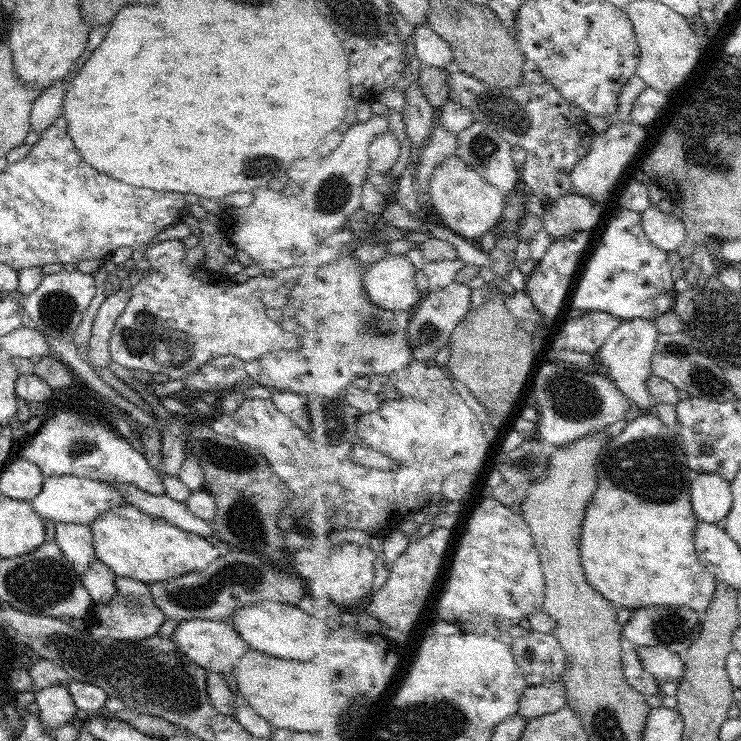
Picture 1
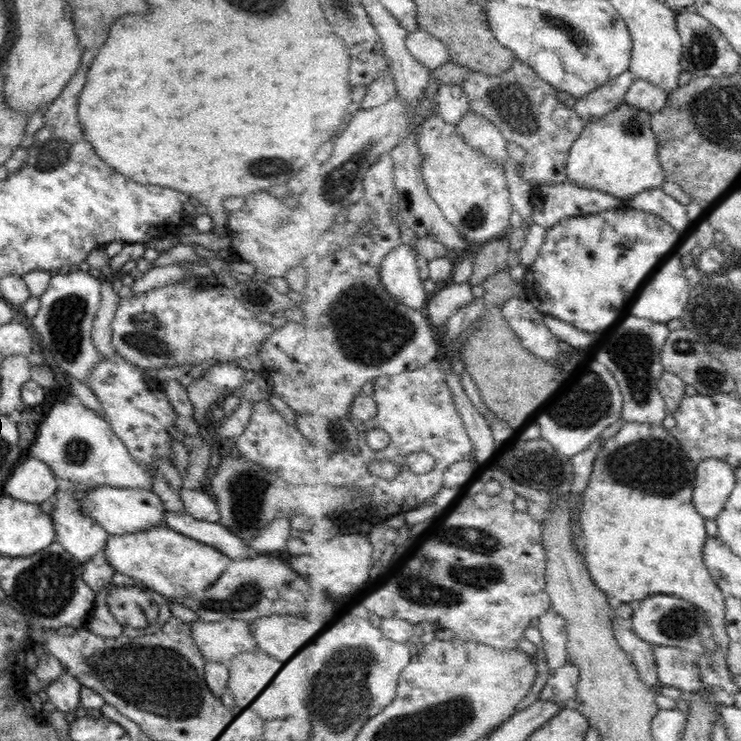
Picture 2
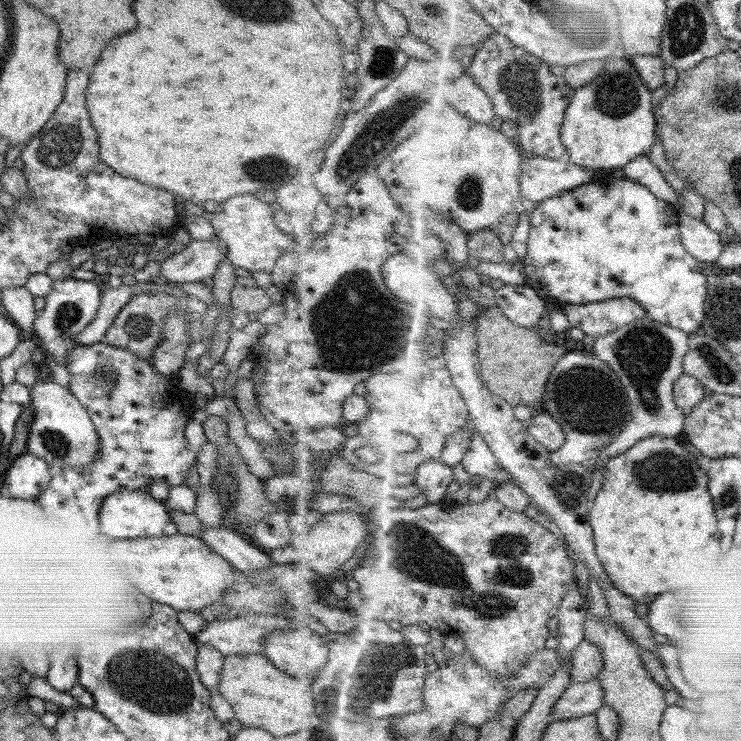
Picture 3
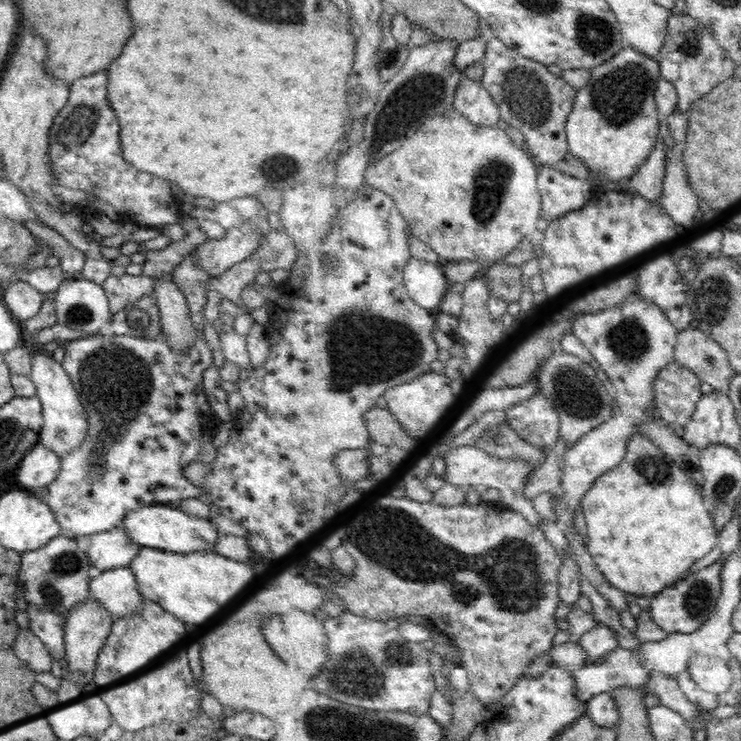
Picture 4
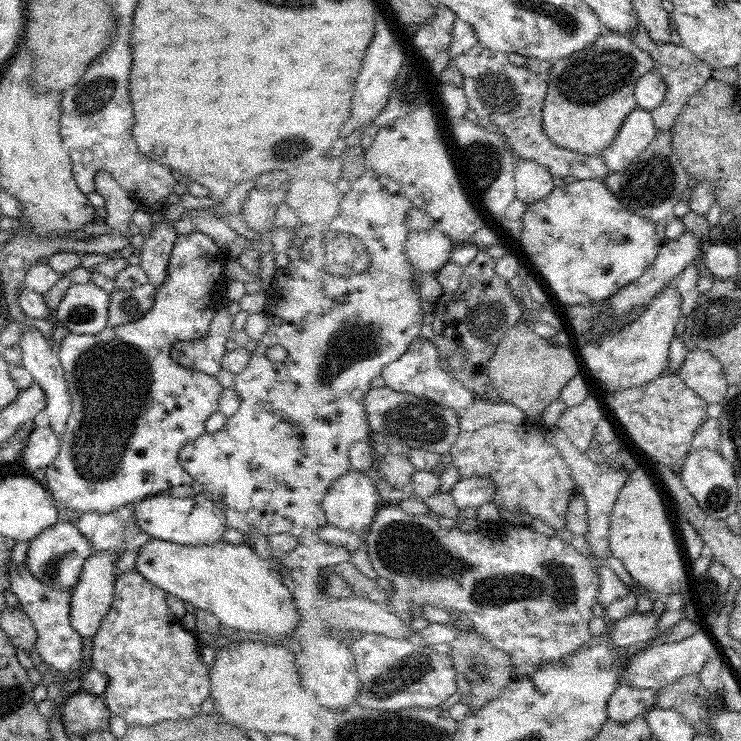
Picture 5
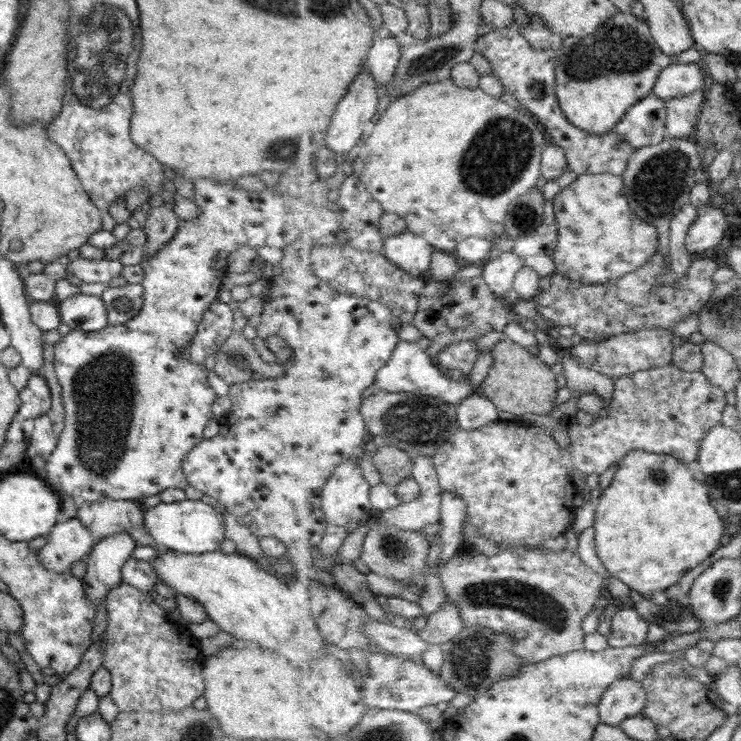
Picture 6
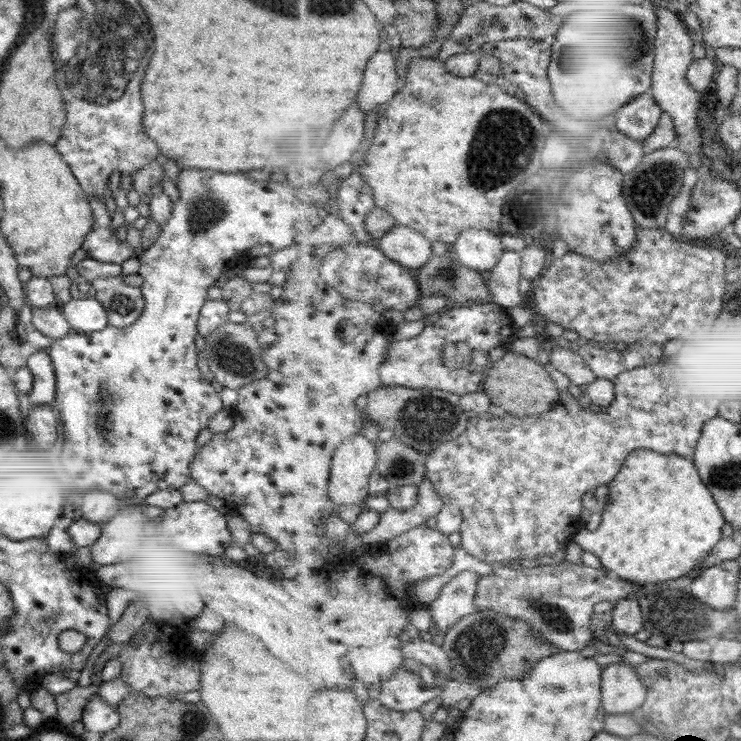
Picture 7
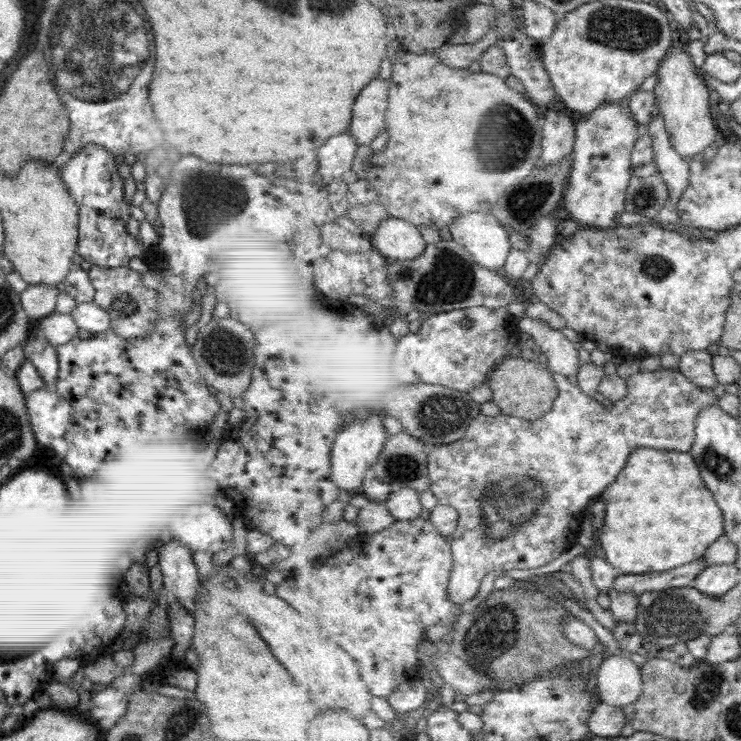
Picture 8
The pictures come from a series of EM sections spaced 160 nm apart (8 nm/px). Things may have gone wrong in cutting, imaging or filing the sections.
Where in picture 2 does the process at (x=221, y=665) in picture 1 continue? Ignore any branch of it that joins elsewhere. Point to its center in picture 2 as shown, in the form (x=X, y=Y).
(x=219, y=642)

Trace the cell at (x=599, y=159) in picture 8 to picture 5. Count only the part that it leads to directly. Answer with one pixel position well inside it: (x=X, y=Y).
(x=581, y=246)

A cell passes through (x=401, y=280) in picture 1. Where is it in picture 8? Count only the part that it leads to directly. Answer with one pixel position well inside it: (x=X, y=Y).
(x=396, y=240)

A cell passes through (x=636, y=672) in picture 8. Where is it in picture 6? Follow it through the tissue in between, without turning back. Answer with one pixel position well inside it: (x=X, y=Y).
(x=624, y=699)

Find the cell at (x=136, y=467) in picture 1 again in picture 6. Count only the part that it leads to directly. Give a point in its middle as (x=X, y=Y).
(x=13, y=305)

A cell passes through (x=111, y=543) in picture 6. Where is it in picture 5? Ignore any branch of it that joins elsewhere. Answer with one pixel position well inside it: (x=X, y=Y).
(x=92, y=597)

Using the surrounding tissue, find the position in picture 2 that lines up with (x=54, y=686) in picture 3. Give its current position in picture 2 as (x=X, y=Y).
(x=63, y=685)

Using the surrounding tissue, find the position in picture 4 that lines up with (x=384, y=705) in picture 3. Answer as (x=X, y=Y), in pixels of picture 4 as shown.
(x=375, y=702)

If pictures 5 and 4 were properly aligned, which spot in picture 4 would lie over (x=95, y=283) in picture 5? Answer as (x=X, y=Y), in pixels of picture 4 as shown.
(x=95, y=288)

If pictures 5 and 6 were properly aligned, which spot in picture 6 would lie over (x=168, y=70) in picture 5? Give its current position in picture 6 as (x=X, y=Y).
(x=158, y=75)

